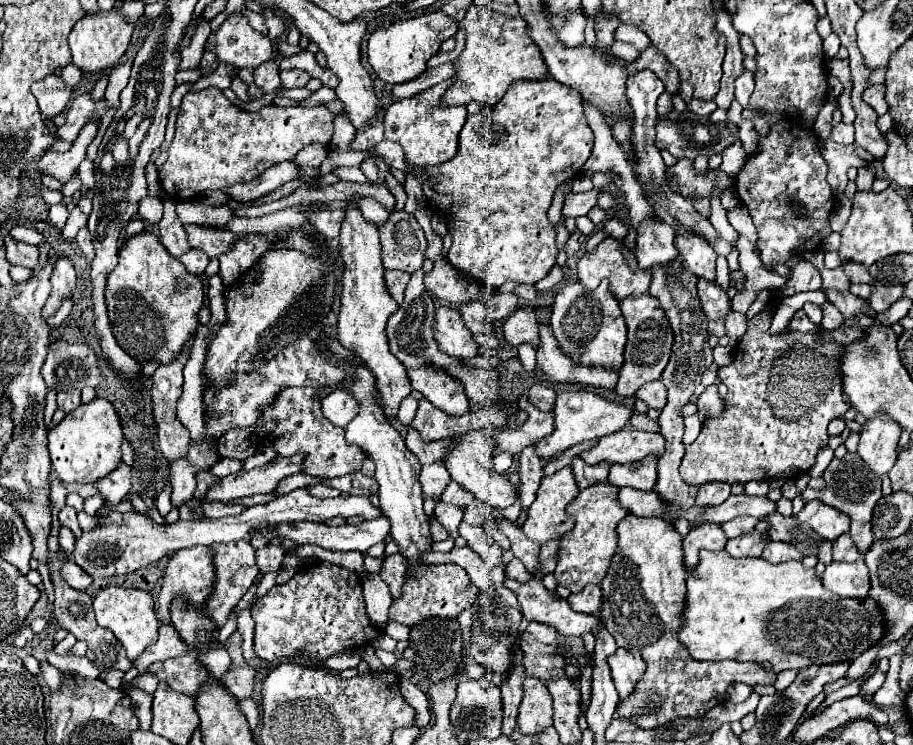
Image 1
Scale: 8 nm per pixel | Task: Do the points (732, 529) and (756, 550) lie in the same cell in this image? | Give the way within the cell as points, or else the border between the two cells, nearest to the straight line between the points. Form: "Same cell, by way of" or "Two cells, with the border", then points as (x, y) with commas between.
Two cells, with the border (729, 539), (739, 538), (742, 537), (744, 534), (749, 534), (750, 532), (755, 531)

